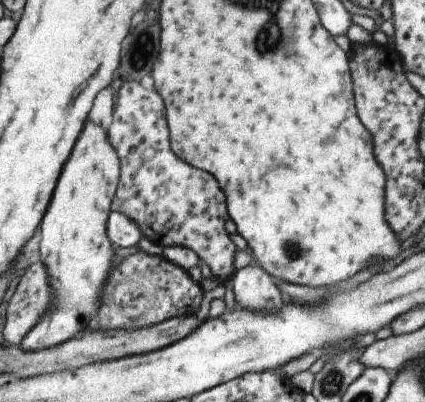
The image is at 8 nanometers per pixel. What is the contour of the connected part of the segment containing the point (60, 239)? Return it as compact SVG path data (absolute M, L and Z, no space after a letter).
M86 118L82 132L74 141L72 152L62 166L62 172L52 192L46 214L40 222L39 260L49 274L53 296L49 306L38 321L19 342L23 351L37 351L52 348L65 340L74 338L83 330L85 322L99 309L99 296L110 270L110 260L114 254L112 244L106 236L106 221L110 205L119 179L119 160L113 146L108 142L107 132L97 123Z

